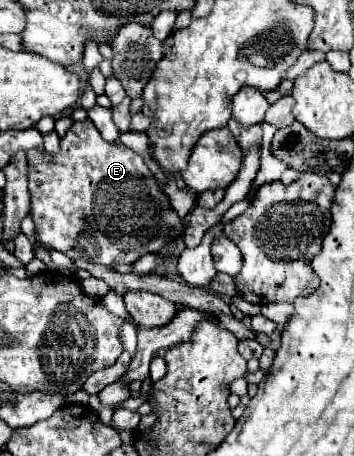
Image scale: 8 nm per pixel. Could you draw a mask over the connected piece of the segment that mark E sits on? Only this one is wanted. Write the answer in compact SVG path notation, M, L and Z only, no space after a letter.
M90 119L82 121L82 123L74 123L66 137L62 137L60 141L60 151L50 155L46 151L28 151L28 189L30 189L30 195L32 195L32 209L30 209L30 217L36 225L36 237L40 243L56 249L56 251L62 251L64 255L68 255L70 259L84 259L84 261L90 261L90 263L102 263L102 265L120 265L120 263L126 263L126 265L132 265L134 261L138 261L142 255L146 253L158 253L162 251L174 237L176 229L180 227L180 217L176 215L176 211L170 207L170 197L160 189L158 181L154 179L152 171L146 167L144 159L134 153L132 149L128 149L126 145L122 145L120 141L116 143L106 143L98 129L94 127L94 123Z

